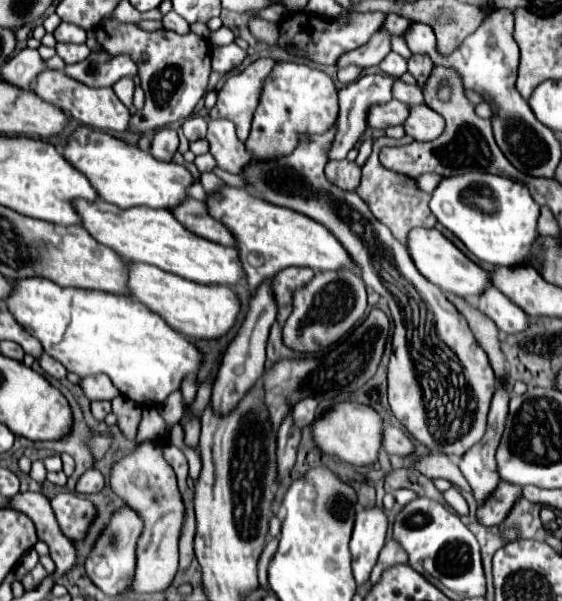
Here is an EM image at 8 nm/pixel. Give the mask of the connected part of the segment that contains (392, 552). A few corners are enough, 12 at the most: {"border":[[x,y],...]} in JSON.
{"border":[[388,540],[372,570],[370,582],[378,584],[382,574],[408,560],[394,540]]}

